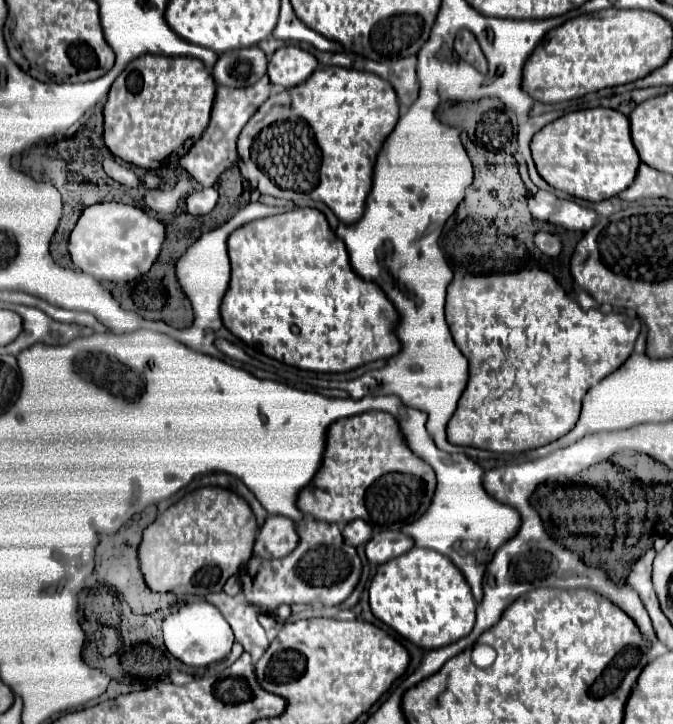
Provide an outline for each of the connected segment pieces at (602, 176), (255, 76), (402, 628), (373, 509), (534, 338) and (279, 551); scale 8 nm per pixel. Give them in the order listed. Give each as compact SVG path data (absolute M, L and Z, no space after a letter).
M605 107L573 111L545 125L533 137L531 153L539 175L551 187L595 203L625 191L637 177L641 165L639 153L631 141L627 115Z
M259 47L225 51L213 67L213 77L219 85L245 87L253 85L267 73L267 57Z
M413 547L409 553L377 567L369 587L371 611L411 643L437 649L469 635L475 625L477 603L463 573L445 555Z
M367 411L361 415L345 417L335 421L327 431L327 449L315 479L299 493L297 507L319 521L327 523L349 523L353 519L363 519L371 525L375 533L395 529L401 531L407 523L413 523L429 509L437 489L437 477L429 463L417 457L401 433L397 419L385 411Z
M523 269L501 275L465 275L449 283L445 303L447 325L457 347L469 359L469 383L447 425L451 443L495 453L521 453L547 445L573 429L587 389L627 361L641 329L647 328L645 321L635 309L597 303L575 279L574 284L575 297L571 297L555 277L543 269Z
M281 515L269 517L261 527L255 541L255 555L267 557L287 557L299 543L299 535L295 529L295 521L285 519Z

